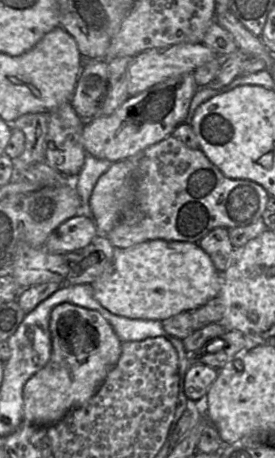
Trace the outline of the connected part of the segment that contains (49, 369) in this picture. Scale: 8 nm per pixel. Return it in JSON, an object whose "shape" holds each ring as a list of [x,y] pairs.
{"shape":[[[70,303],[59,304],[51,311],[49,329],[52,343],[50,359],[26,382],[23,389],[23,422],[35,426],[56,423],[70,410],[85,404],[97,392],[121,354],[122,342],[97,311]]]}

